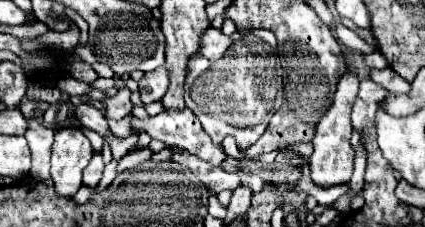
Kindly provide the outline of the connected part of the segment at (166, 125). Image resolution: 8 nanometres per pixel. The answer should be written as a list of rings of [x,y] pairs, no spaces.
[[[163,110],[161,114],[153,116],[151,120],[137,120],[131,122],[135,132],[149,132],[151,138],[165,142],[167,146],[183,148],[213,166],[221,166],[225,160],[223,146],[215,146],[209,134],[203,130],[199,118],[189,110]]]

